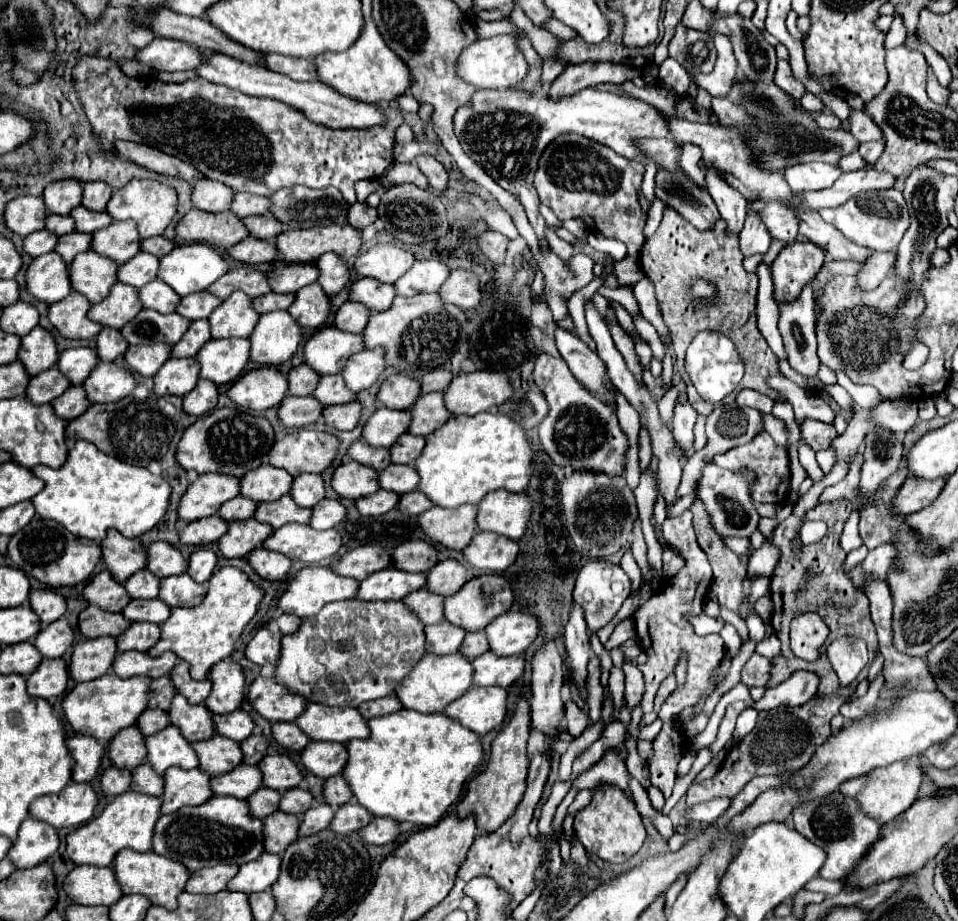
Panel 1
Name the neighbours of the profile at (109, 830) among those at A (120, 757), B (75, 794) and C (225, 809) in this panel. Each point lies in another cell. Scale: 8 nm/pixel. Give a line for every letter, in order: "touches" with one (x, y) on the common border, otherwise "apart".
A: apart
B: touches (84, 823)
C: touches (152, 832)

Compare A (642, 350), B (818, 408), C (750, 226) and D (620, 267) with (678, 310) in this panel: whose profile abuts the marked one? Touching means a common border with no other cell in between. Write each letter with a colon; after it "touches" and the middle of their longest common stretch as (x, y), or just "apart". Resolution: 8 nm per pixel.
A: apart
B: touches (772, 387)
C: touches (738, 244)
D: touches (641, 267)

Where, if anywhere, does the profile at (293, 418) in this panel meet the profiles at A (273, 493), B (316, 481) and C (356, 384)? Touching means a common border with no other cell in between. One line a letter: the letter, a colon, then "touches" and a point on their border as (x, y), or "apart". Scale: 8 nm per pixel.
A: apart
B: apart
C: apart

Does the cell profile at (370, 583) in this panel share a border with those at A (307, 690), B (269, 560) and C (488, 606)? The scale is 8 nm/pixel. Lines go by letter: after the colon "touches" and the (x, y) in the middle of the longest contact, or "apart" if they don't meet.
A: touches (377, 600)
B: apart
C: apart

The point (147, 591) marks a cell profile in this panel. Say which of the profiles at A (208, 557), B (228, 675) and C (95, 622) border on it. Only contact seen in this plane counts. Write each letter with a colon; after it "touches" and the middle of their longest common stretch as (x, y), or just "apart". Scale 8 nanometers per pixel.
A: apart
B: apart
C: apart

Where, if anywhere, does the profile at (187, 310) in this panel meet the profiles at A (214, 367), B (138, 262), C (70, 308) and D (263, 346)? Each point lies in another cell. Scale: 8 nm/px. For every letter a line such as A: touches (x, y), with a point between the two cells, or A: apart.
A: apart
B: apart
C: apart
D: apart

